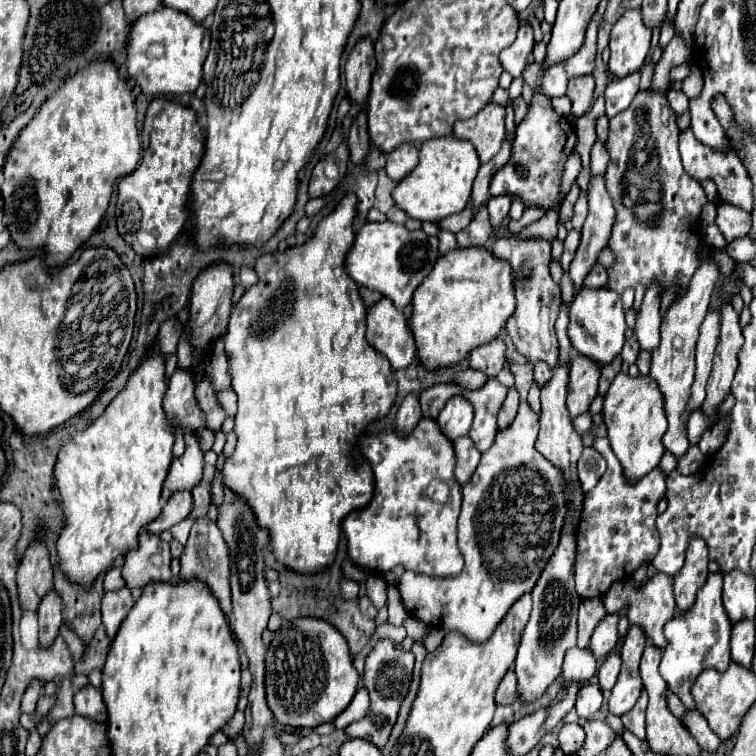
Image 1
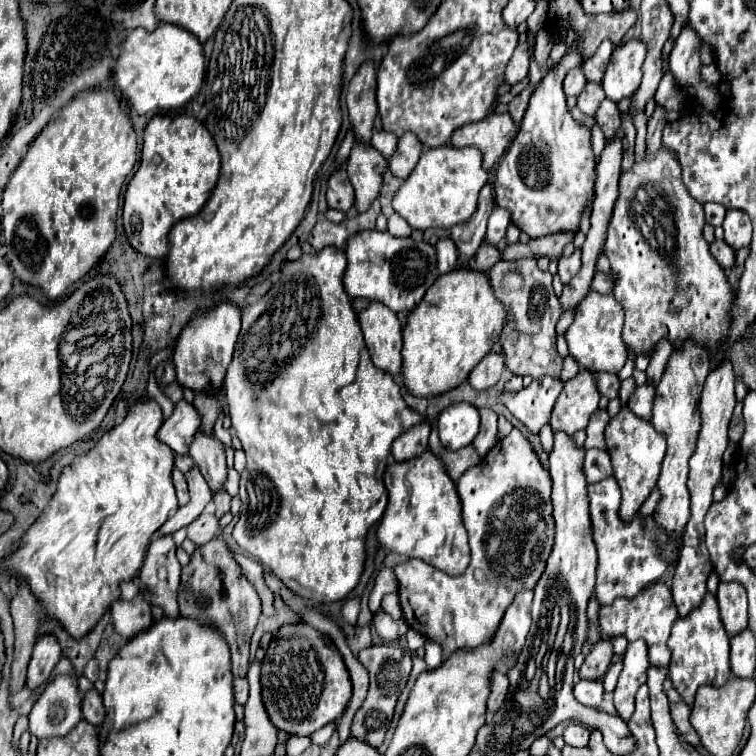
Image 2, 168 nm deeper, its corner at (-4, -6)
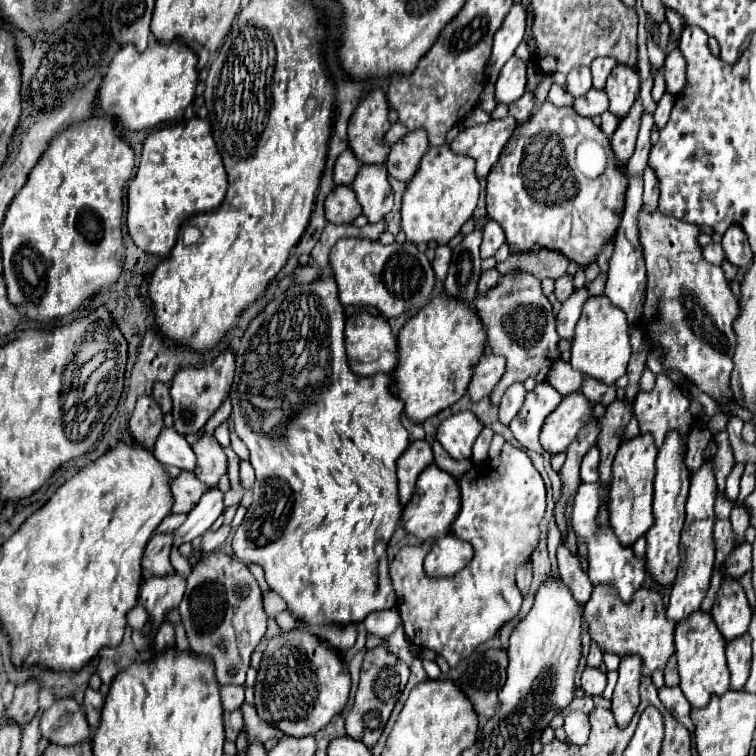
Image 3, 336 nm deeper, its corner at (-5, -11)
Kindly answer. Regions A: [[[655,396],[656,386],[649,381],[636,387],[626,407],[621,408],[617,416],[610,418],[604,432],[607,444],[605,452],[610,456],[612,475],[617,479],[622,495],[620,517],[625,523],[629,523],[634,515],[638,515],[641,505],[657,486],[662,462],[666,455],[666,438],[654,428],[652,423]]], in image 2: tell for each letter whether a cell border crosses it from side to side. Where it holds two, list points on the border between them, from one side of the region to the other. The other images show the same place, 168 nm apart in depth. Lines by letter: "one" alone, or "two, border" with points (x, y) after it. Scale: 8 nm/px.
A: two, border (626, 407), (639, 415), (651, 422)

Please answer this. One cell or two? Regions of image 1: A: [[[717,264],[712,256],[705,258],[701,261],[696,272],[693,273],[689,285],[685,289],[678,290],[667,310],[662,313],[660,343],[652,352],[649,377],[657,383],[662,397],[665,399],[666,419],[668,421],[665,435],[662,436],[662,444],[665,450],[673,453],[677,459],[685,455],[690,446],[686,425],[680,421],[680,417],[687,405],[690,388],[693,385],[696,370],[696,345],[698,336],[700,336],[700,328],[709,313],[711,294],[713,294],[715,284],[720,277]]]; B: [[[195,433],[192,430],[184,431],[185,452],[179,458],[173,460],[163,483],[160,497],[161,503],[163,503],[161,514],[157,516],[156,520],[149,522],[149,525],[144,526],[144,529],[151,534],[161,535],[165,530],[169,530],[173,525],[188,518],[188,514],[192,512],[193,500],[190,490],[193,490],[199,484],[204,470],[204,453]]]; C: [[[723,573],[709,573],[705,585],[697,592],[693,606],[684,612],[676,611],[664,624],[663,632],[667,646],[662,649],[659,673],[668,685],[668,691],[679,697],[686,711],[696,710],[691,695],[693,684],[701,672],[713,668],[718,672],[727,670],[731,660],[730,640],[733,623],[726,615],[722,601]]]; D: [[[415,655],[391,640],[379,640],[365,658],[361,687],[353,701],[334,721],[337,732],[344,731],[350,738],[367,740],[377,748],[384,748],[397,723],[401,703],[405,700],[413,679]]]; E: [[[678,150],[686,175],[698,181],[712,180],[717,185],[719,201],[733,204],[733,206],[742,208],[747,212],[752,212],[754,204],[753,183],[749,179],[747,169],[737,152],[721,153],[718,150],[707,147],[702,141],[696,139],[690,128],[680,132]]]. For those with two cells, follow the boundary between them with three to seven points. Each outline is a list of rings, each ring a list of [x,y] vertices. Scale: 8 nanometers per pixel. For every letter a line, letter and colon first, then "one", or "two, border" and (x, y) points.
A: one
B: two, border (189, 491), (176, 491), (163, 504)
C: one
D: two, border (361, 685), (365, 687), (369, 697), (369, 710), (363, 719), (351, 723), (343, 730)
E: one

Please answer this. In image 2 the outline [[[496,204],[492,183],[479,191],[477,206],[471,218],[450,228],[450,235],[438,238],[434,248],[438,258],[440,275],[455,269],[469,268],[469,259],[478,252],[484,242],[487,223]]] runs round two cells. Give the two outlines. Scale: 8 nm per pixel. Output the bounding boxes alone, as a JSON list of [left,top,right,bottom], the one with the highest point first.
[[450,182,495,269],[434,235,458,275]]

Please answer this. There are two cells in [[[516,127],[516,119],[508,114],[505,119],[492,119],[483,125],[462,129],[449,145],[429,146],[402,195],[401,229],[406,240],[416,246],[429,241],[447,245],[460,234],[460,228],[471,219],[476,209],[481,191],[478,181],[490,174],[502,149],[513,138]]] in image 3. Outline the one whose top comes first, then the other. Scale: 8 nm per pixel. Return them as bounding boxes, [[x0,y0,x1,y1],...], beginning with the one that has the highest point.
[[449,114,516,179],[401,144,481,246]]

